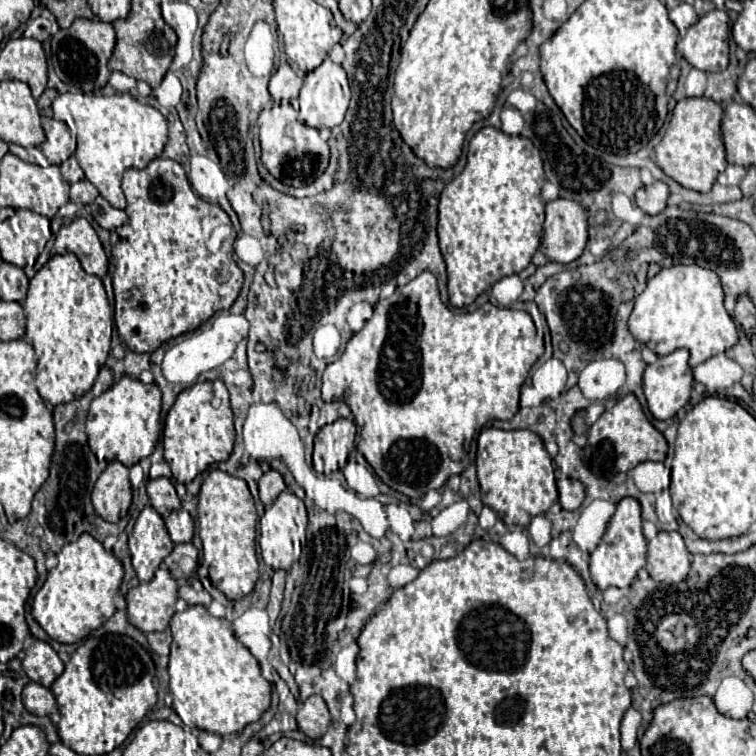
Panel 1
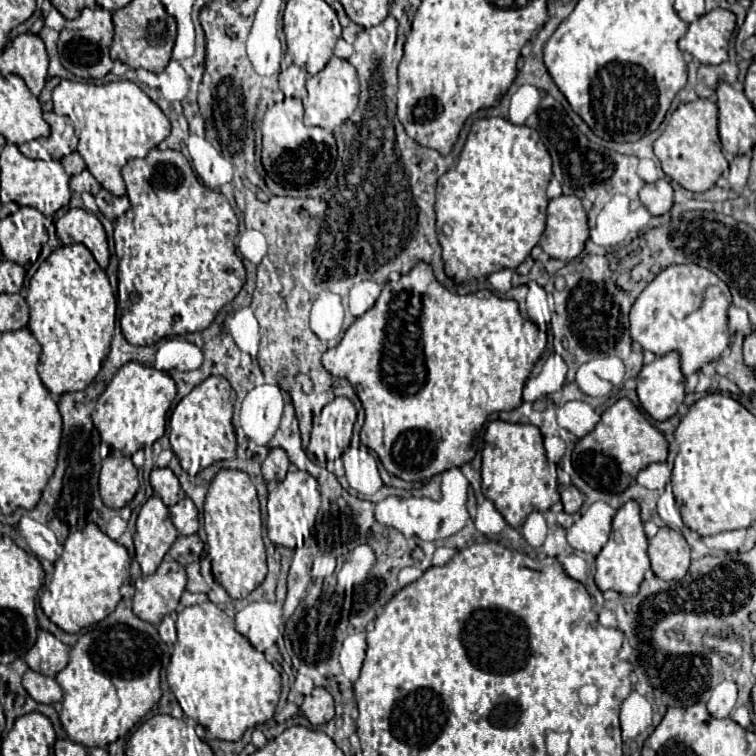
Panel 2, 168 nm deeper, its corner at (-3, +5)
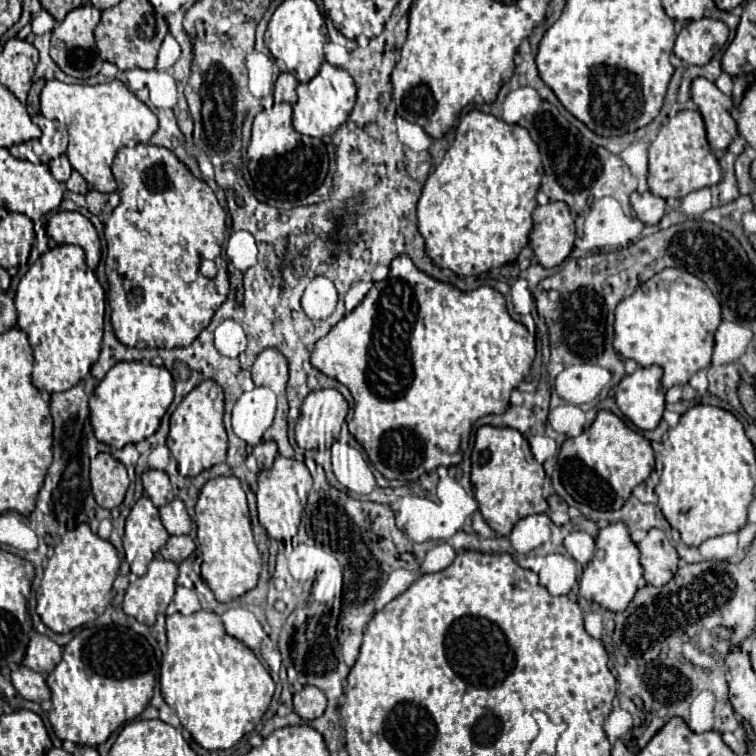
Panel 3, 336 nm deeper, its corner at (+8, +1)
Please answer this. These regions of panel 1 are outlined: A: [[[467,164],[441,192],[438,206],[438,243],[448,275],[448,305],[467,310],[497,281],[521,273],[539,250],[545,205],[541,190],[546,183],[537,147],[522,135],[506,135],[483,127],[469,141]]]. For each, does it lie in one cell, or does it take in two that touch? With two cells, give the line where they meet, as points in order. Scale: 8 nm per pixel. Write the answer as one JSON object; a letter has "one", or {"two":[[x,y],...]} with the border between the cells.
{"A":"one"}

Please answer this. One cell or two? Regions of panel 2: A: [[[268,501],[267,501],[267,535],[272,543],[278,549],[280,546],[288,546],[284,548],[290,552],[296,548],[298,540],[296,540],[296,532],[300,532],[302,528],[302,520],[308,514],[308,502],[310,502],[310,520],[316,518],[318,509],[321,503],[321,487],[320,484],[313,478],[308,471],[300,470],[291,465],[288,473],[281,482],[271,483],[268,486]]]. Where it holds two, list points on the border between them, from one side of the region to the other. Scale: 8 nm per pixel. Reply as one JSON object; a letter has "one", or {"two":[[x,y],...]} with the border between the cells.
{"A":"one"}

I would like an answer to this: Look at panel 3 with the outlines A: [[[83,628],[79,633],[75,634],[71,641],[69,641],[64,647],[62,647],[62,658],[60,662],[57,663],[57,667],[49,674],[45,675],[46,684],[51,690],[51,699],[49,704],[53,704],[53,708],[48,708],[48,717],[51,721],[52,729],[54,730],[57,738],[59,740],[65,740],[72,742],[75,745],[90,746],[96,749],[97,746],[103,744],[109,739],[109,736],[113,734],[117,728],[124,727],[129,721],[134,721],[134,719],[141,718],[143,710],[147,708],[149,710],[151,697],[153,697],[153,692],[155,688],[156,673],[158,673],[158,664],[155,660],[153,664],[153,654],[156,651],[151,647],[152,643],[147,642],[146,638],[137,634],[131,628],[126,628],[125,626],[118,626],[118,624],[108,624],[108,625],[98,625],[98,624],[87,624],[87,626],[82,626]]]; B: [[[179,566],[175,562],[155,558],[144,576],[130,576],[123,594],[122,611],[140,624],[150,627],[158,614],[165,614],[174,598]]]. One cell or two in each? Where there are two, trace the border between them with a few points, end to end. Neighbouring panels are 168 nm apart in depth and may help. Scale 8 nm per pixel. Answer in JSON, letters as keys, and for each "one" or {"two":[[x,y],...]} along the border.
{"A":"one","B":"one"}

